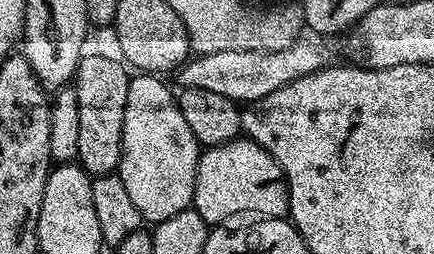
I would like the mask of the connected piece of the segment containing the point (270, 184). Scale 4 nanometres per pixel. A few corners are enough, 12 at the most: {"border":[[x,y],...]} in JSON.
{"border":[[238,138],[202,151],[191,207],[211,226],[281,218],[279,162]]}

